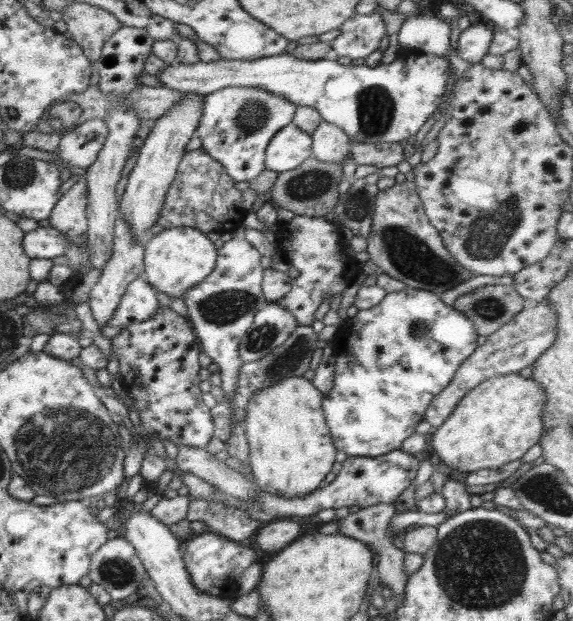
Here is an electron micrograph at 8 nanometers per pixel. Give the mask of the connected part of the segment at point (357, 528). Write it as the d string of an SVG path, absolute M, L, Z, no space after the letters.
M376 504L368 508L361 508L358 512L349 513L345 518L336 518L334 522L340 529L340 535L354 538L354 540L366 544L366 547L370 548L375 554L378 562L376 572L379 574L382 586L386 586L391 590L392 594L394 594L394 599L399 605L403 601L405 586L410 574L407 574L403 567L405 552L386 536L389 522L396 512L398 511L395 504Z

